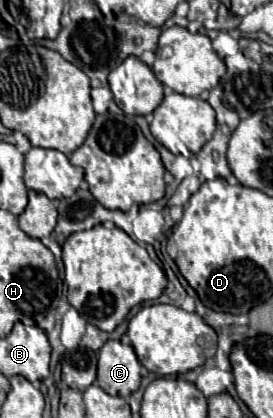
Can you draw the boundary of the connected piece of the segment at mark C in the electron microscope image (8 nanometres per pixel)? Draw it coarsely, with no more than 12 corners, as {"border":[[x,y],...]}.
{"border":[[121,341],[99,349],[97,383],[127,397],[141,385],[135,349]]}

